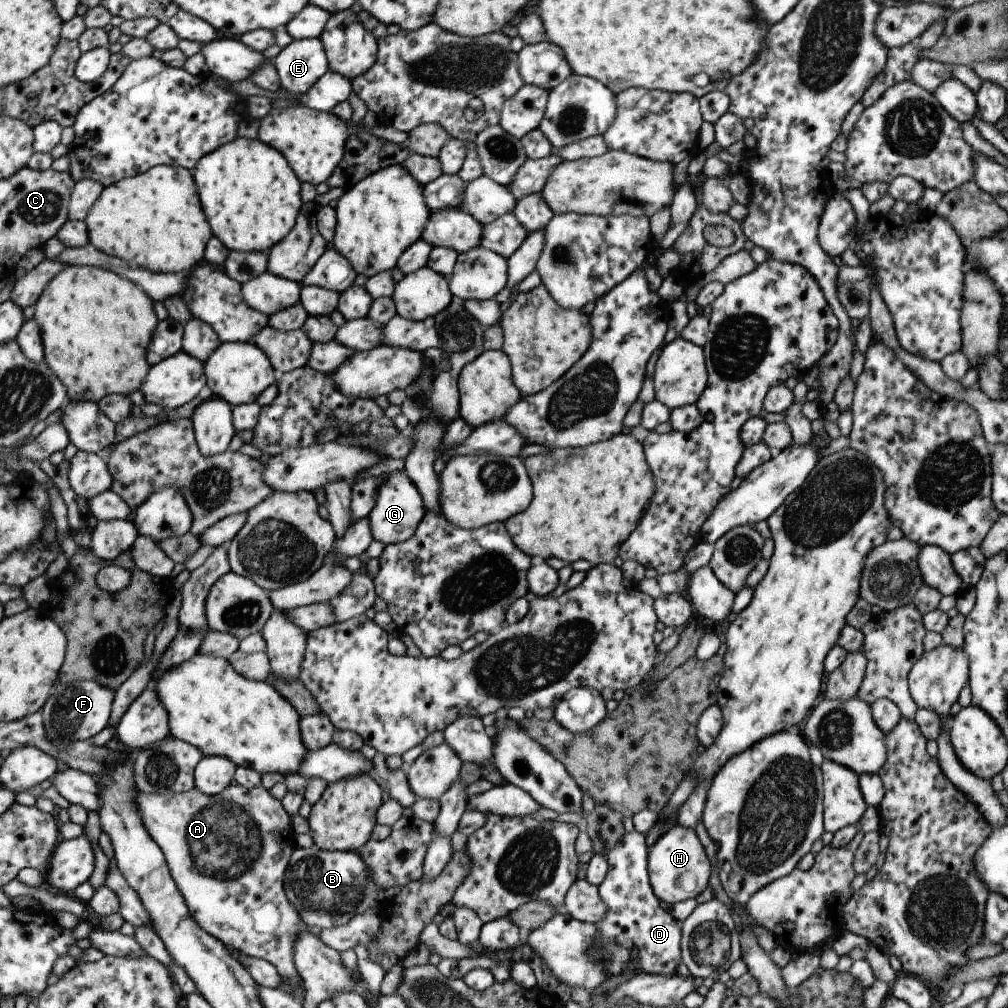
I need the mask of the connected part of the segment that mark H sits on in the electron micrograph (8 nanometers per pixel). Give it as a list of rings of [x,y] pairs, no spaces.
[[[676,824],[663,832],[653,842],[653,846],[646,849],[648,882],[653,895],[664,907],[669,908],[686,899],[695,899],[708,886],[711,866],[694,830],[681,828]]]

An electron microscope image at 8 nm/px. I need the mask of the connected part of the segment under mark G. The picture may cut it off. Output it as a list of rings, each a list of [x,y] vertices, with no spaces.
[[[403,470],[391,472],[377,486],[377,498],[373,498],[373,509],[367,514],[369,532],[373,541],[383,545],[393,545],[404,542],[413,536],[421,518],[424,518],[425,508],[415,486],[407,479]]]

